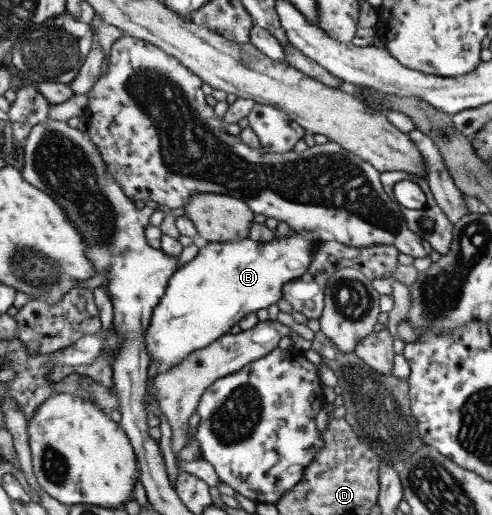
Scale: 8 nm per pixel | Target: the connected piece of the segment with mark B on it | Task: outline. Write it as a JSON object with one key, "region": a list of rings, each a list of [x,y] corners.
{"region":[[[293,229],[288,237],[275,237],[266,243],[249,237],[236,241],[202,242],[198,254],[175,271],[164,298],[153,313],[152,324],[145,333],[151,364],[156,364],[159,371],[175,368],[177,364],[183,364],[193,352],[203,351],[220,340],[221,336],[229,334],[229,330],[240,325],[250,312],[263,308],[273,311],[277,302],[284,298],[284,287],[308,271],[316,253],[316,244],[323,238],[319,232],[299,232]]]}

